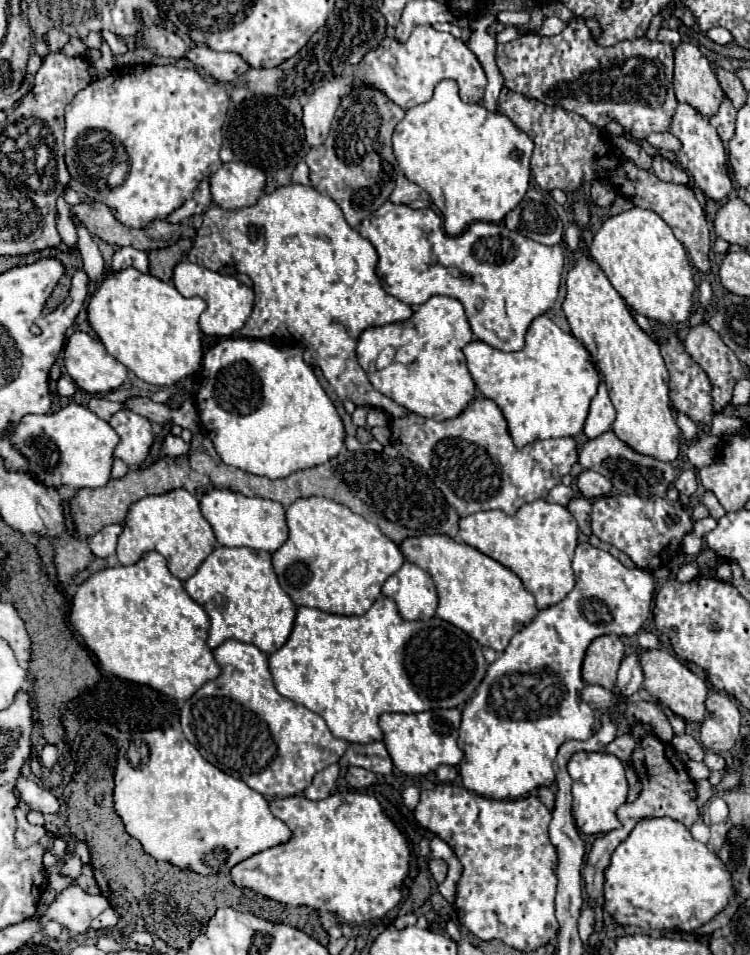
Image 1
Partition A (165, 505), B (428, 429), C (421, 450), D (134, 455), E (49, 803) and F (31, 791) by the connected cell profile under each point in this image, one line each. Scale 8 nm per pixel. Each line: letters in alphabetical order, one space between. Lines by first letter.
A
B C
D
E F

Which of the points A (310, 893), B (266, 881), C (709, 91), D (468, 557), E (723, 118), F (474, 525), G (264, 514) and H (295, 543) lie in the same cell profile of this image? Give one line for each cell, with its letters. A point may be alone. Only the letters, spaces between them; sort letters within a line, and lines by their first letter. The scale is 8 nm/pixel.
A B
C
D
E
F
G
H

